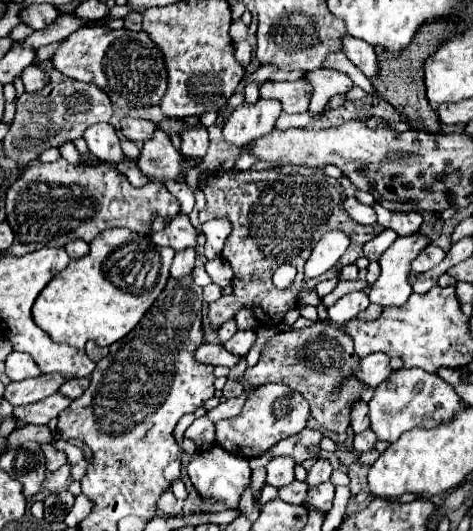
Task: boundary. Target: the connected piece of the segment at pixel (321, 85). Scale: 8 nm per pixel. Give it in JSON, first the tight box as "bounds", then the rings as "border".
{"bounds":[306,69,352,113],"border":[[[332,69],[310,71],[310,73],[306,73],[306,77],[310,79],[310,83],[314,87],[314,95],[310,101],[310,113],[320,113],[332,95],[346,93],[352,87],[350,77],[346,73],[332,71]]]}

